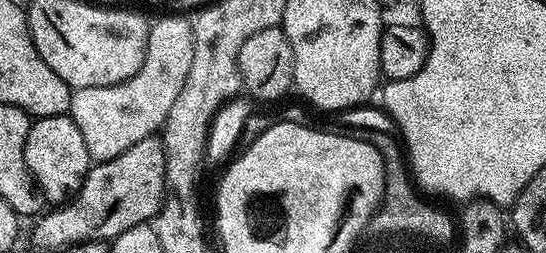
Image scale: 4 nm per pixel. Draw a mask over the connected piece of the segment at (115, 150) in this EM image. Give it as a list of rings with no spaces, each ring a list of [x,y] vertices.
[[[162,17],[156,21],[156,39],[151,40],[146,49],[146,59],[140,71],[123,85],[108,87],[84,87],[75,89],[70,94],[69,117],[80,127],[80,135],[84,135],[84,147],[88,147],[91,162],[97,163],[116,159],[128,147],[136,147],[140,139],[155,136],[165,126],[168,111],[172,111],[172,103],[176,103],[176,95],[180,95],[180,87],[184,87],[184,79],[188,79],[188,67],[192,67],[192,24],[182,17]]]

